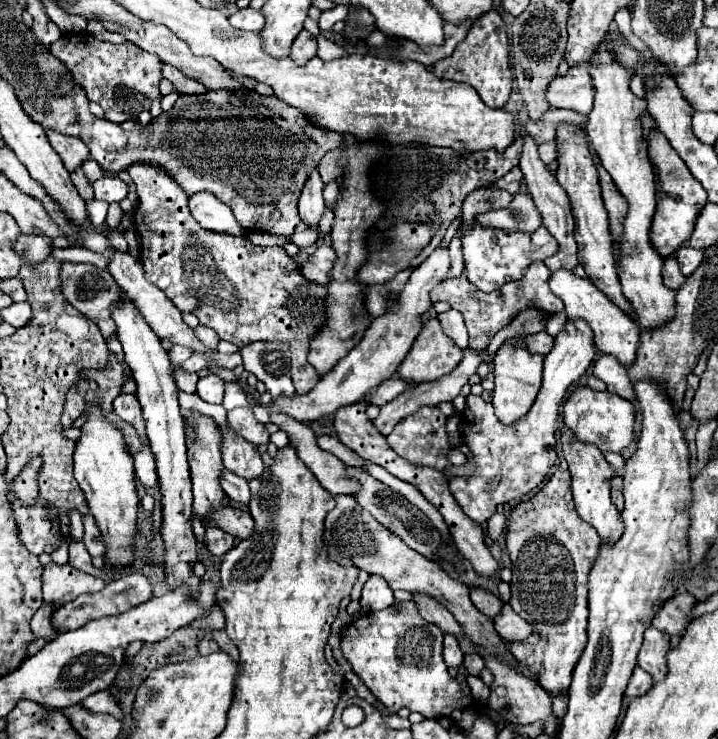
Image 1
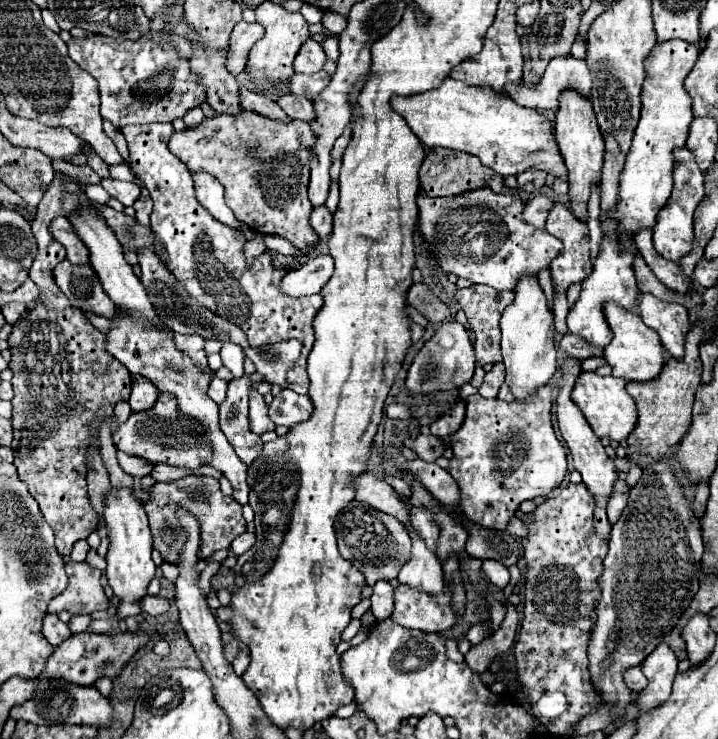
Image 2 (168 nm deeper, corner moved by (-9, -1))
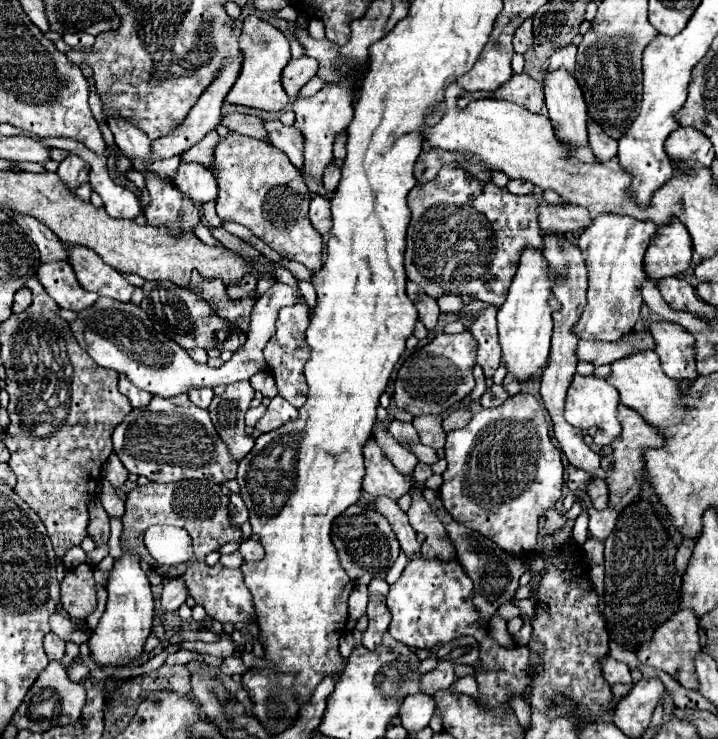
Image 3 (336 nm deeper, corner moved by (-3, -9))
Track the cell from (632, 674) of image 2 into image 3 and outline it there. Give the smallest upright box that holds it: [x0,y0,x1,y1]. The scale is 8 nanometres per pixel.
[602,656,632,684]

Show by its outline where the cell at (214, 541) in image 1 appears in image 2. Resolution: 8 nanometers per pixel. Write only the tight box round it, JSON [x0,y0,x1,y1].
[230,534,254,556]

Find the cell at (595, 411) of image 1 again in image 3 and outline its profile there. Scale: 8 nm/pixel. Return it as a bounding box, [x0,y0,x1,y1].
[564,374,620,440]

